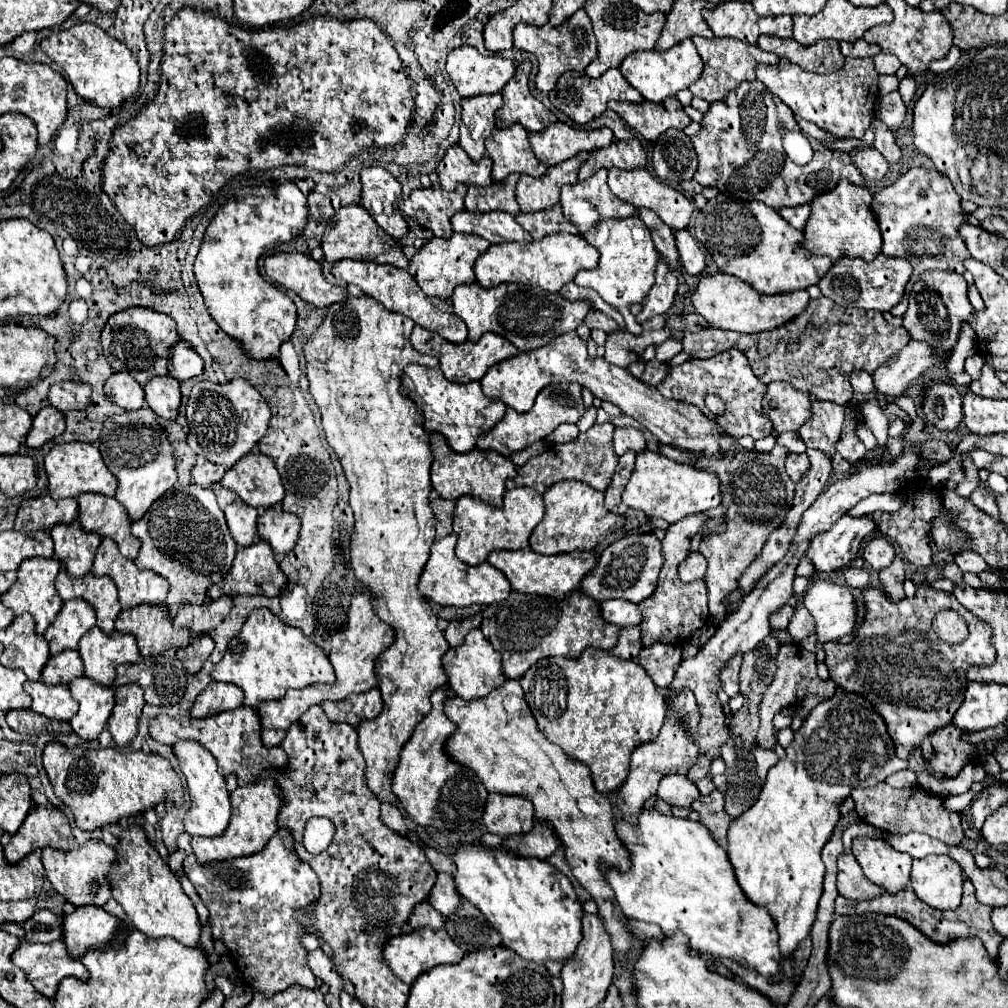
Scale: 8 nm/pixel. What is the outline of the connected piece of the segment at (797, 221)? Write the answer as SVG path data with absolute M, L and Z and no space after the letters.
M796 206L794 210L780 210L780 214L788 224L792 224L798 230L804 230L806 220L810 216L810 206Z

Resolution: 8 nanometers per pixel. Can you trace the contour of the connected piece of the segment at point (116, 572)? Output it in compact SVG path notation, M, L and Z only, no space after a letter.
M108 538L102 540L100 546L98 546L94 566L92 566L92 574L94 576L108 576L108 578L114 580L114 584L118 588L120 606L124 610L140 606L140 604L166 606L166 594L168 594L166 578L158 578L158 574L150 574L148 570L138 570L132 560L126 560L126 558L122 558L122 554L118 554L118 546L114 546L114 542L110 542Z

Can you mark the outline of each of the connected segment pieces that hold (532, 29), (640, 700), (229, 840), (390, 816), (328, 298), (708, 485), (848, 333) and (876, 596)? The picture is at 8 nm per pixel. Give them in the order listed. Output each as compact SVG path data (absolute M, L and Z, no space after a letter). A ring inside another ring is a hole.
M578 10L570 20L566 20L560 26L530 26L530 24L518 24L514 28L514 48L526 50L536 56L538 60L538 74L536 74L536 88L544 94L548 94L558 78L568 72L584 72L586 66L596 58L596 38L592 32L592 22L584 10Z
M586 648L576 660L564 656L538 660L520 678L520 686L542 734L550 742L558 744L574 760L588 764L594 788L600 794L610 794L618 786L622 786L630 770L630 754L634 752L634 746L638 746L638 742L644 742L646 738L654 738L654 734L658 734L658 726L662 726L666 716L664 696L648 676L648 672L636 660L616 658L610 650L606 652Z
M264 778L258 784L236 788L232 794L232 820L226 828L226 832L218 838L192 838L192 850L198 860L198 864L214 864L214 862L226 862L232 858L252 856L256 852L262 852L268 840L276 834L276 816L278 816L278 790L274 788L274 782L270 778Z
M382 804L382 806L380 806L380 820L382 820L390 830L394 830L394 832L398 832L398 834L402 834L402 836L408 834L408 826L406 826L406 822L404 822L404 816L402 816L402 812L400 812L396 806L392 806L392 804Z
M278 252L278 254L272 254L264 260L264 270L266 270L266 276L280 288L286 288L286 290L292 290L294 294L298 294L302 300L310 302L312 306L318 306L318 308L326 308L326 306L332 306L336 302L342 302L346 300L346 288L342 286L334 286L330 282L326 282L326 278L322 276L322 266L320 262L316 262L310 254L286 254L286 252Z
M644 450L636 456L636 468L630 482L624 488L622 502L630 508L642 510L648 518L664 518L666 522L678 522L690 514L706 512L722 502L720 480L716 474L698 470L696 466L678 464L658 452Z
M830 298L810 300L806 312L798 318L780 326L778 330L760 334L740 334L720 328L704 328L696 334L686 332L682 338L684 352L692 358L712 358L728 348L738 348L750 360L754 374L770 384L774 380L784 380L798 390L806 390L820 400L830 400L834 404L846 404L852 400L850 374L854 370L874 372L892 354L908 344L906 330L888 324L878 310L860 310L852 306L838 306Z
M918 586L914 598L900 602L888 602L882 590L862 590L866 604L866 620L858 628L850 644L826 642L826 666L830 678L844 692L864 696L874 704L874 710L884 718L888 734L894 742L896 756L908 758L908 754L920 746L922 738L950 724L966 692L966 672L972 664L986 664L996 660L992 646L992 630L986 622L970 614L950 592L934 590L930 586ZM950 608L958 612L966 626L968 638L958 644L942 642L932 630L934 616Z

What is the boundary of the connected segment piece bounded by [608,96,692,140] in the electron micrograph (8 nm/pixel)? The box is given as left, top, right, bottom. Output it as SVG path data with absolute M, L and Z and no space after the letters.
M676 96L666 98L662 104L608 102L608 108L614 110L630 128L634 128L646 140L656 140L668 128L684 128L692 122Z

